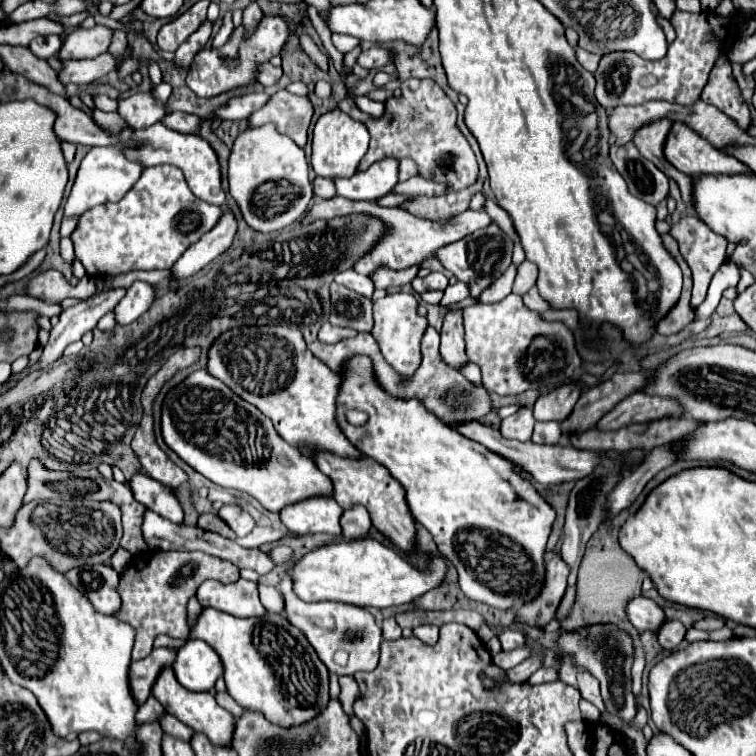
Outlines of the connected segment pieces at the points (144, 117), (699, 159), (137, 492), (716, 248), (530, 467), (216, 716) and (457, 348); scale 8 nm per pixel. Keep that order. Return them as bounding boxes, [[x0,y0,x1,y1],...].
[[117,93,165,129],[665,123,753,175],[129,471,183,523],[669,215,727,309],[453,421,599,485],[153,667,235,745],[441,307,465,369]]

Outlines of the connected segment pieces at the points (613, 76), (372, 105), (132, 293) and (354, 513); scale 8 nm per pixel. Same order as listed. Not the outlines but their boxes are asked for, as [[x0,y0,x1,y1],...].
[[595,11,739,109],[355,97,385,117],[115,281,157,325],[341,505,371,539]]

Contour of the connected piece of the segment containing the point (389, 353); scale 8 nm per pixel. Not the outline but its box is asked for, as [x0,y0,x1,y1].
[371,293,427,385]

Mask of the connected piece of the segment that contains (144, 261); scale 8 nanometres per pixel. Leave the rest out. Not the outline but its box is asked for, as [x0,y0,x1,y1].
[71,165,221,275]

